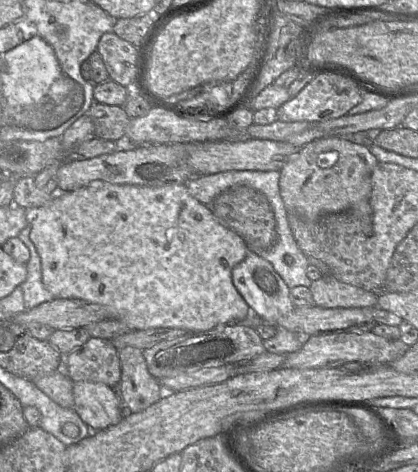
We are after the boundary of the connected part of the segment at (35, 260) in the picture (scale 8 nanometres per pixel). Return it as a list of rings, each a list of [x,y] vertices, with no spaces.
[[[28,225],[18,235],[18,238],[30,251],[30,259],[27,263],[27,278],[20,285],[23,291],[26,310],[33,309],[55,299],[53,294],[43,284],[41,258],[34,243],[30,239],[30,230],[30,225]]]

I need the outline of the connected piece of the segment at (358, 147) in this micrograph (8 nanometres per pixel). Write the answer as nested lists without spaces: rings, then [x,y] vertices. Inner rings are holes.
[[[328,136],[315,139],[297,148],[280,170],[279,188],[288,214],[296,213],[304,219],[317,219],[327,214],[342,211],[355,211],[363,215],[372,215],[369,198],[372,190],[371,175],[378,164],[377,158],[369,146],[352,142],[341,136]]]

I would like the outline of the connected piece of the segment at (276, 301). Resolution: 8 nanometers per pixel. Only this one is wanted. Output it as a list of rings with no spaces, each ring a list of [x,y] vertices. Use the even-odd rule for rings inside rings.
[[[249,252],[246,258],[233,268],[232,281],[253,313],[267,324],[277,325],[278,319],[289,314],[295,307],[290,298],[290,288],[274,270],[271,263],[258,253]]]

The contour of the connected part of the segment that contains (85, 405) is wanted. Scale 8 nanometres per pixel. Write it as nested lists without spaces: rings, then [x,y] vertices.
[[[74,382],[73,395],[73,409],[92,431],[118,424],[126,413],[116,389],[103,383]]]

